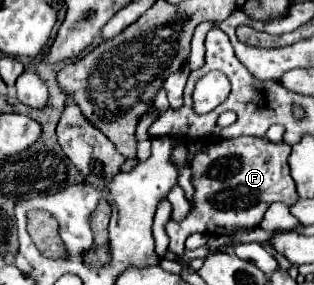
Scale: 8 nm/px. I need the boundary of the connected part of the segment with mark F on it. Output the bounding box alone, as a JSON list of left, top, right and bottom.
[168,136,298,256]

